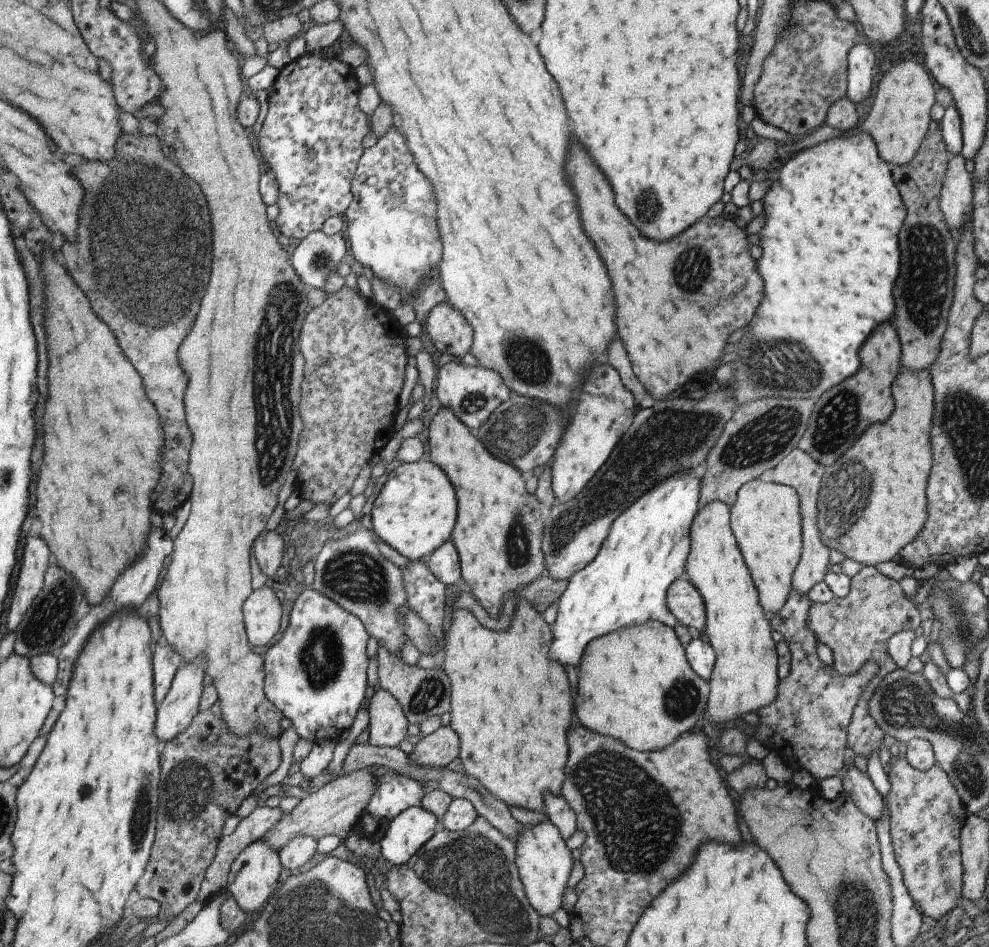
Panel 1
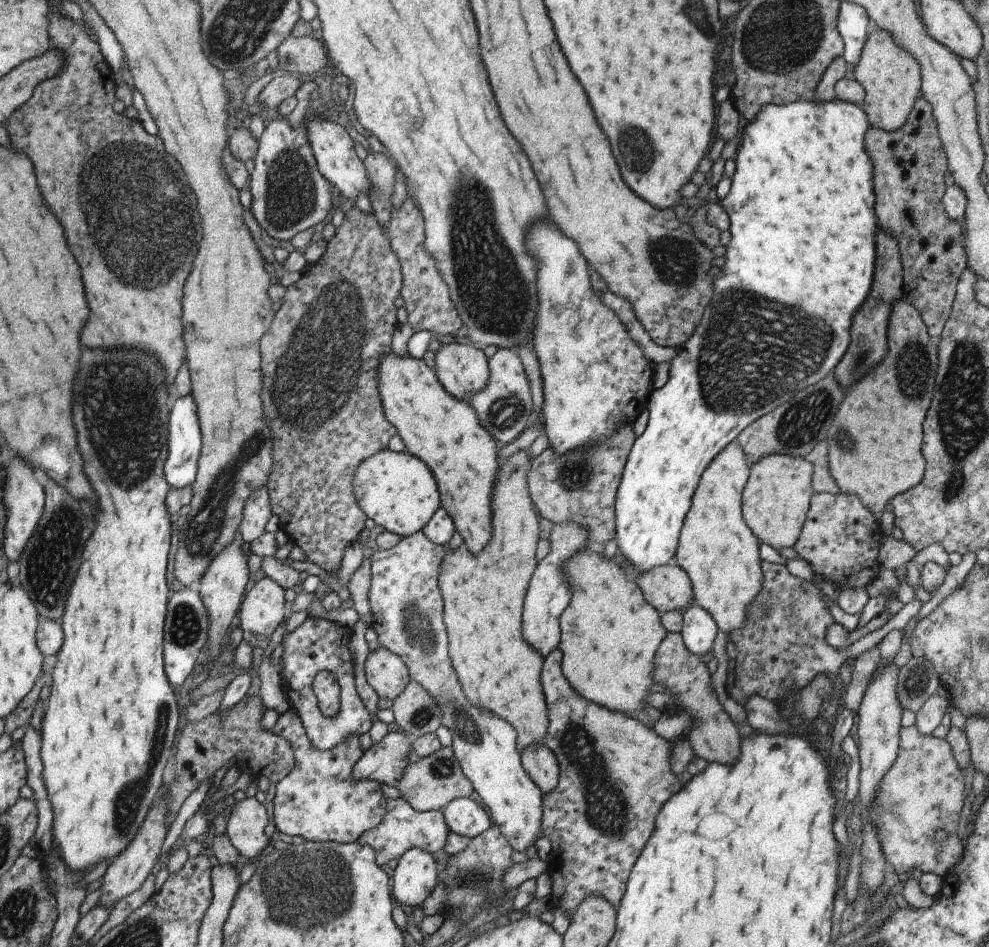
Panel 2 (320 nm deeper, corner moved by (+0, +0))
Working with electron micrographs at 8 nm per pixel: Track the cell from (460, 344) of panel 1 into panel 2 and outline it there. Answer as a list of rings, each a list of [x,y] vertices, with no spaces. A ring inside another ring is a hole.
[[[444,344],[429,356],[441,386],[460,401],[469,404],[470,397],[482,391],[488,381],[488,359],[483,355],[482,348],[477,346]]]

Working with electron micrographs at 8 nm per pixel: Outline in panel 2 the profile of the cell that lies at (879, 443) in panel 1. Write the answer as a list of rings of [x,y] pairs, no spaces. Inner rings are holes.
[[[905,296],[890,304],[888,327],[886,328],[886,353],[882,361],[869,369],[851,386],[851,392],[844,395],[831,428],[827,430],[828,471],[838,486],[838,490],[855,495],[877,519],[891,498],[913,488],[923,474],[923,456],[921,456],[921,424],[925,410],[929,408],[937,370],[938,356],[936,346],[929,343],[930,336],[923,324],[919,311]]]

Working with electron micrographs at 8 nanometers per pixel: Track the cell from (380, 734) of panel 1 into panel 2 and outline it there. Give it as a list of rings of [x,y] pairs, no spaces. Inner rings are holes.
[[[381,646],[367,653],[364,675],[378,697],[384,696],[391,700],[409,682],[407,669],[401,658]]]

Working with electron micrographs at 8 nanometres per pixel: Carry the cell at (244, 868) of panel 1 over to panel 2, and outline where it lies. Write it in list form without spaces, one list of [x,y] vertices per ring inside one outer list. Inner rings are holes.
[[[244,797],[228,805],[225,811],[225,833],[238,854],[249,860],[255,861],[269,849],[269,838],[263,834],[267,825],[267,812],[263,806],[255,797]]]

